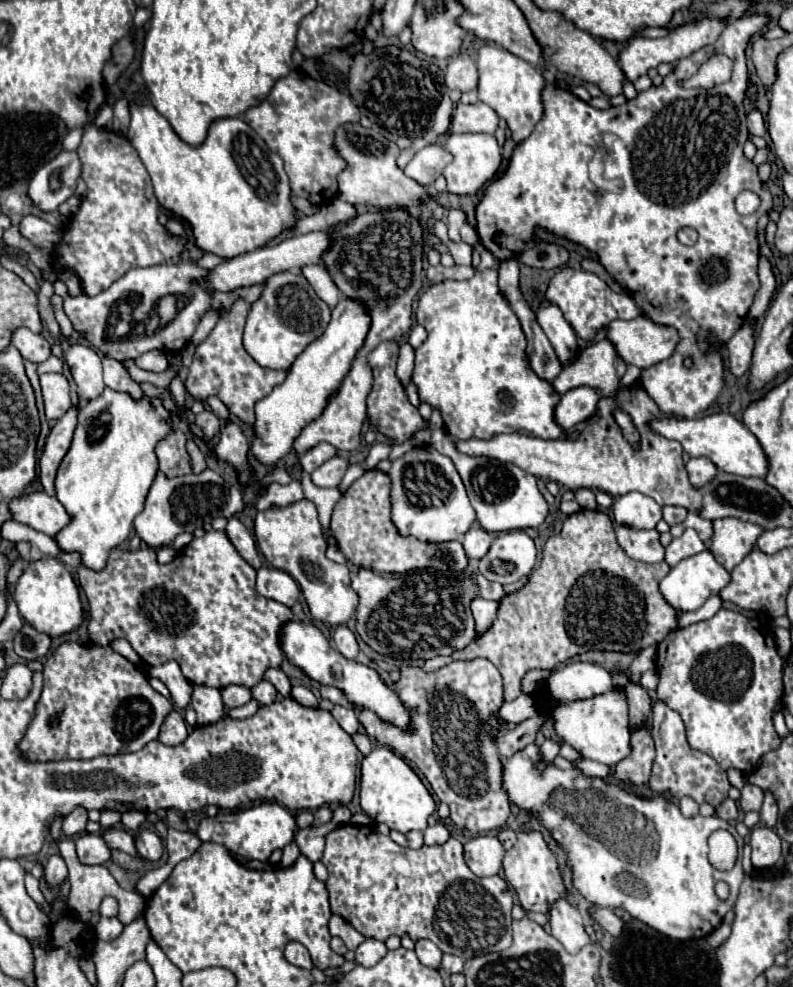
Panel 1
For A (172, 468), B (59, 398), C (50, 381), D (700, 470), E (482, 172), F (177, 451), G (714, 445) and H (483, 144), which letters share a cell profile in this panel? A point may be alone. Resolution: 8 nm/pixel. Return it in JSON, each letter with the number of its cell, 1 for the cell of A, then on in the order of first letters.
{"A":1,"B":2,"C":2,"D":3,"E":4,"F":1,"G":5,"H":4}

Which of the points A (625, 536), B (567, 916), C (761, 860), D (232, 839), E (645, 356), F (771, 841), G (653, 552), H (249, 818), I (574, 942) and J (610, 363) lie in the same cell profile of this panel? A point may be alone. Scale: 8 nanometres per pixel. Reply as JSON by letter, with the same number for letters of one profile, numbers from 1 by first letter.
{"A":1,"B":2,"C":3,"D":4,"E":5,"F":3,"G":1,"H":4,"I":2,"J":6}

